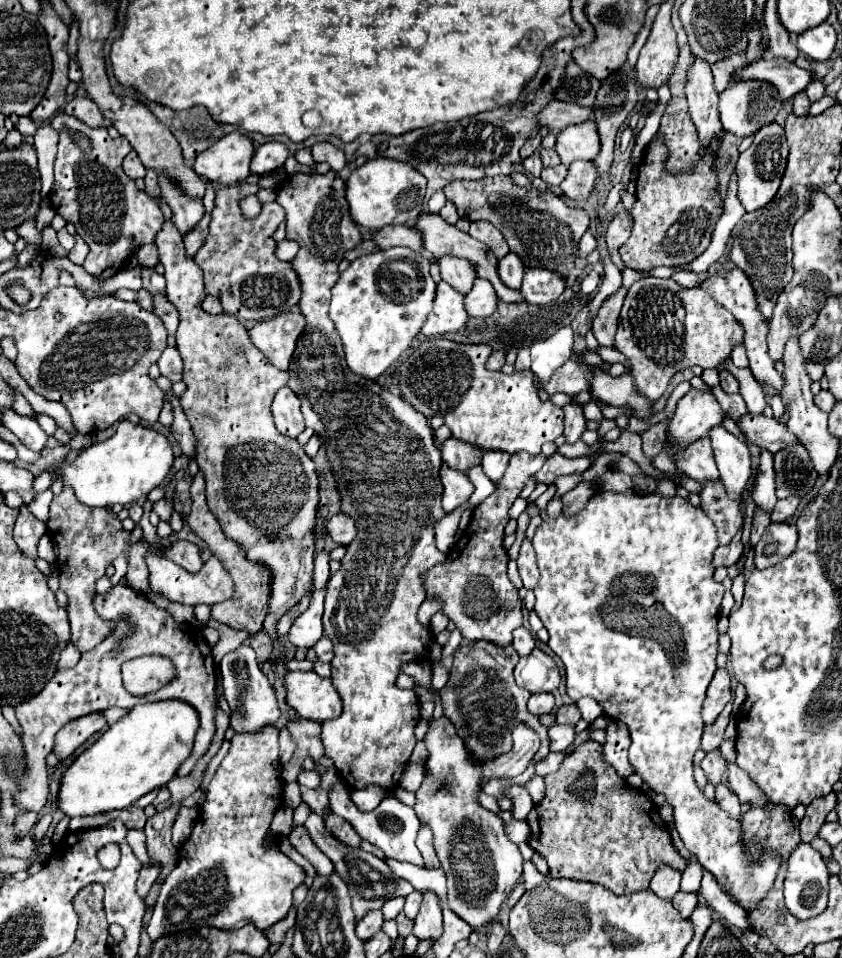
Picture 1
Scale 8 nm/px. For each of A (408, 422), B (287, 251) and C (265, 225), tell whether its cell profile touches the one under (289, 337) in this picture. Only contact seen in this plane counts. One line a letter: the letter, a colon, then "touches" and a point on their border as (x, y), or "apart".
A: touches (298, 338)
B: apart
C: touches (274, 316)

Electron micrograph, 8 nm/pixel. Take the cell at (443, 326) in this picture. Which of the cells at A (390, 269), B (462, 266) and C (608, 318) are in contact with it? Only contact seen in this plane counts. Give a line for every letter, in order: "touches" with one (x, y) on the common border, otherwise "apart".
A: touches (432, 308)
B: touches (453, 287)
C: apart

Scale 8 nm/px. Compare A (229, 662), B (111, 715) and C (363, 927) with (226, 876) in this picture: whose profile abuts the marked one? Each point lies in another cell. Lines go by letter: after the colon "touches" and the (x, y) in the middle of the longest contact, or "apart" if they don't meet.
A: touches (254, 731)
B: apart
C: apart

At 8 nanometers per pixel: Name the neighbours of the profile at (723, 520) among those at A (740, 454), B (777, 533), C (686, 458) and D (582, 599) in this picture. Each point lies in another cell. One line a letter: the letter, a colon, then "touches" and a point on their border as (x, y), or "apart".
A: touches (727, 493)
B: apart
C: touches (710, 481)
D: touches (711, 522)

